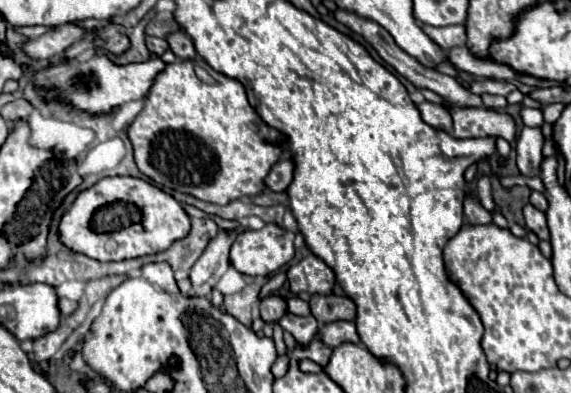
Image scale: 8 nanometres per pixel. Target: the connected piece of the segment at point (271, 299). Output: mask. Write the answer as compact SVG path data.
M269 295L261 301L261 317L267 323L279 321L287 313L287 301L277 295Z

